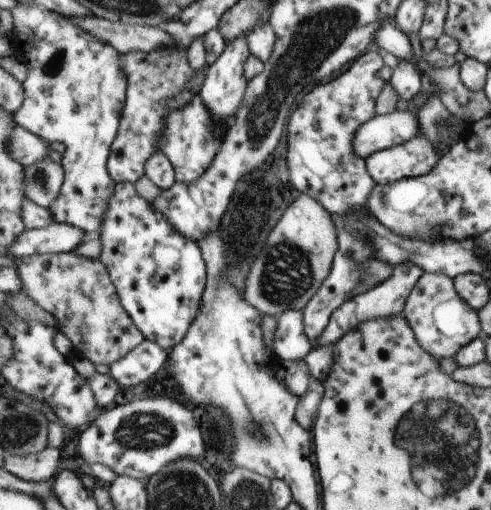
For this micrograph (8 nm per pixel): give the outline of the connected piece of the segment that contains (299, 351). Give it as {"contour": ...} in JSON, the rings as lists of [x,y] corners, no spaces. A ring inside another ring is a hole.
{"contour":[[[288,310],[277,316],[273,349],[281,361],[304,359],[312,348],[305,336],[302,311]]]}

